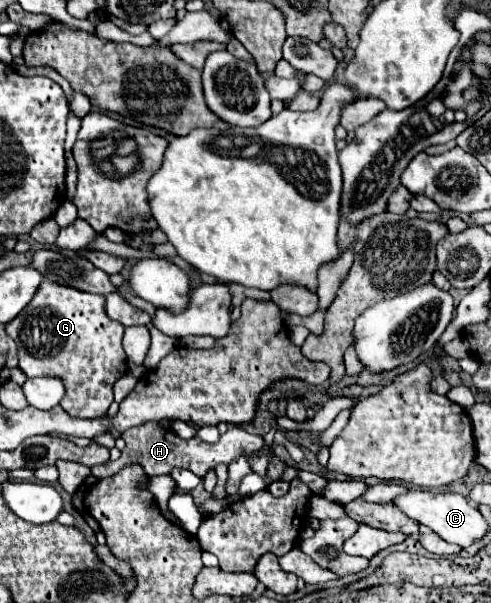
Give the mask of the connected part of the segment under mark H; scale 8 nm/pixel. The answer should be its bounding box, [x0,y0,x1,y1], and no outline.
[92,421,260,479]

